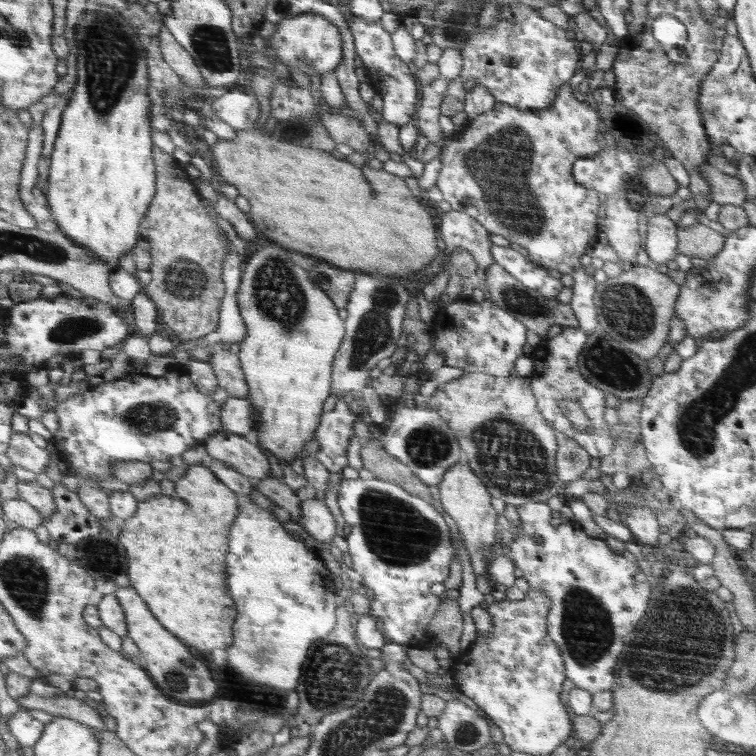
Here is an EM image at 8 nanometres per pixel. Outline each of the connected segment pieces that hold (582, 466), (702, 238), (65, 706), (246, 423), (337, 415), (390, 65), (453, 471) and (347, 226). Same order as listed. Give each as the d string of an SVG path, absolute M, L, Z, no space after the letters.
M557 432L558 439L558 478L564 484L578 480L590 468L591 456L576 440L566 436L563 432Z
M700 223L690 228L677 228L677 240L679 253L706 260L721 253L726 242L724 236Z
M28 694L16 701L25 710L39 709L55 717L74 718L78 723L84 723L100 732L108 731L108 726L104 724L104 716L99 714L96 708L86 704L84 699L68 698L66 695L42 698L38 694Z
M228 397L220 409L222 428L229 433L245 435L256 430L256 413L247 397Z
M339 400L334 409L321 417L321 422L314 433L320 450L315 457L330 471L341 472L346 468L346 448L348 438L352 436L352 426L356 416L348 408L348 403Z
M350 16L348 28L353 34L355 44L355 54L362 60L366 70L368 81L377 94L382 97L383 110L382 116L386 122L391 122L399 127L408 124L412 120L412 114L416 112L416 102L418 102L418 88L416 88L415 76L412 76L408 64L404 64L395 50L392 50L392 34L388 33L380 21L368 22Z
M465 459L450 468L437 487L440 490L440 502L444 512L458 525L475 576L486 575L486 568L489 568L488 558L492 552L491 546L495 544L494 538L496 538L496 512L490 506L490 490Z
M264 129L264 134L262 130L237 130L237 135L231 139L219 138L211 147L211 151L217 177L235 186L239 194L246 196L246 200L252 206L250 220L254 218L254 226L258 226L258 230L262 230L262 234L268 240L278 238L272 242L310 256L320 256L322 260L328 260L330 264L336 264L348 271L374 273L375 277L382 274L382 277L407 279L415 275L415 272L418 276L419 271L436 256L438 252L436 230L432 218L424 210L424 203L420 204L420 199L416 200L416 197L412 196L412 200L398 200L398 197L389 194L378 195L360 172L360 168L352 166L346 160L336 160L334 156L322 150L280 142L278 138L268 136L266 130L268 129Z

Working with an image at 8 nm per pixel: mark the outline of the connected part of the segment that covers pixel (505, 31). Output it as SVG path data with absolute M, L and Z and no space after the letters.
M511 2L505 4L499 12L499 22L490 29L478 30L470 35L469 41L460 48L463 58L461 81L476 79L477 85L485 86L496 101L508 103L520 110L530 108L548 108L556 100L556 90L565 86L566 82L574 76L578 66L578 48L574 40L568 40L564 29L538 18L538 14L526 3Z

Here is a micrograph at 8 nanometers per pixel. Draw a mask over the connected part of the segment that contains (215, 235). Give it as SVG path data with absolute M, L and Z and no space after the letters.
M159 147L154 149L155 159L157 162L157 179L158 179L158 192L157 197L154 199L153 205L150 207L149 214L147 215L146 225L148 227L148 240L151 242L153 246L151 250L151 255L153 257L152 268L150 271L153 274L154 282L151 282L145 290L147 295L150 296L150 299L156 301L158 305L159 312L162 314L162 321L165 321L168 326L178 334L181 341L184 340L201 340L206 336L206 334L210 334L210 332L214 332L218 326L218 312L221 312L221 302L222 298L225 297L225 282L224 282L224 266L225 261L229 258L226 257L224 259L224 254L226 254L226 250L224 250L224 242L222 242L222 234L220 234L220 230L216 228L216 224L214 224L214 220L212 220L212 216L208 214L208 208L205 205L204 198L200 195L200 190L194 184L194 179L186 173L185 166L186 164L182 162L178 162L176 158L172 154L168 154L168 152L164 152Z

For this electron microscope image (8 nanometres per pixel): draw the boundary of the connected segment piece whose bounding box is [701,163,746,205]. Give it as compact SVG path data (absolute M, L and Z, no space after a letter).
M710 163L701 166L701 174L712 183L712 193L709 198L718 204L738 204L746 201L743 184L738 177L730 176L721 172Z

